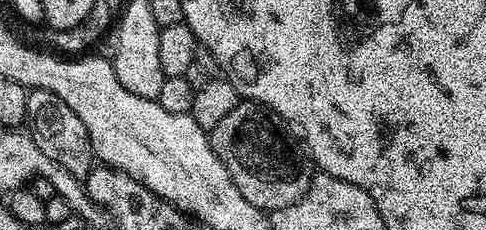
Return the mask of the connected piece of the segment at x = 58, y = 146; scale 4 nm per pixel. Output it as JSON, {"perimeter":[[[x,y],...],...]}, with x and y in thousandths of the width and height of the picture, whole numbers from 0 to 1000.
{"perimeter":[[[62,391],[53,413],[49,548],[74,643],[82,643],[82,661],[91,661],[91,678],[99,678],[107,713],[132,730],[132,748],[140,748],[150,774],[175,783],[193,735],[198,691],[181,557],[173,557],[165,504],[156,504],[156,487],[148,487],[148,470],[140,470],[140,452],[123,435],[123,417],[97,391]]]}

